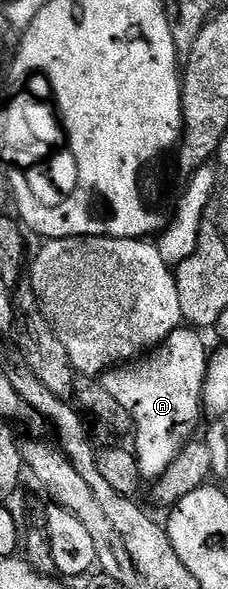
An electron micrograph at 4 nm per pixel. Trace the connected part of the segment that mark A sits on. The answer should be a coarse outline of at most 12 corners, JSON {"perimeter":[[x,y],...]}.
{"perimeter":[[172,331],[99,377],[154,482],[193,439],[209,349]]}

